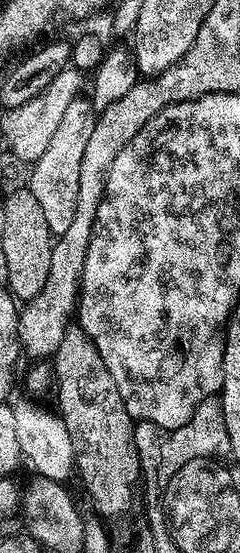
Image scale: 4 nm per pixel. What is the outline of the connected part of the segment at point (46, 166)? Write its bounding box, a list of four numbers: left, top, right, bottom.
[30,98,98,237]

